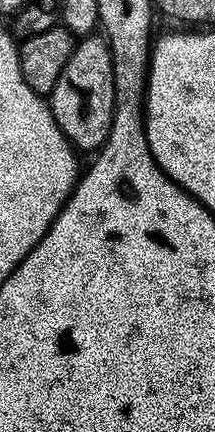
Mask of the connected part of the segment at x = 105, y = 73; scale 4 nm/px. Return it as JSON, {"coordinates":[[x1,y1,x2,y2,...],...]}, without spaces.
{"coordinates":[[87,36,74,45,71,59,49,96,49,103,56,123,74,149,81,152,100,149,113,123,111,55,102,37]]}

